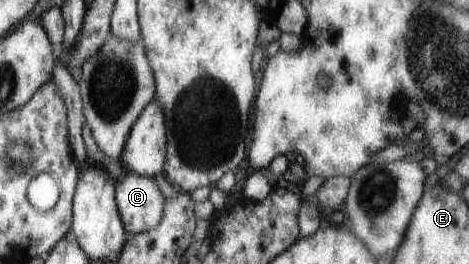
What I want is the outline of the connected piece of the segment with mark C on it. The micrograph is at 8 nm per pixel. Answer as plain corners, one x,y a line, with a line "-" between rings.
124,171
115,182
115,201
127,236
133,236
160,222
165,198
153,177

